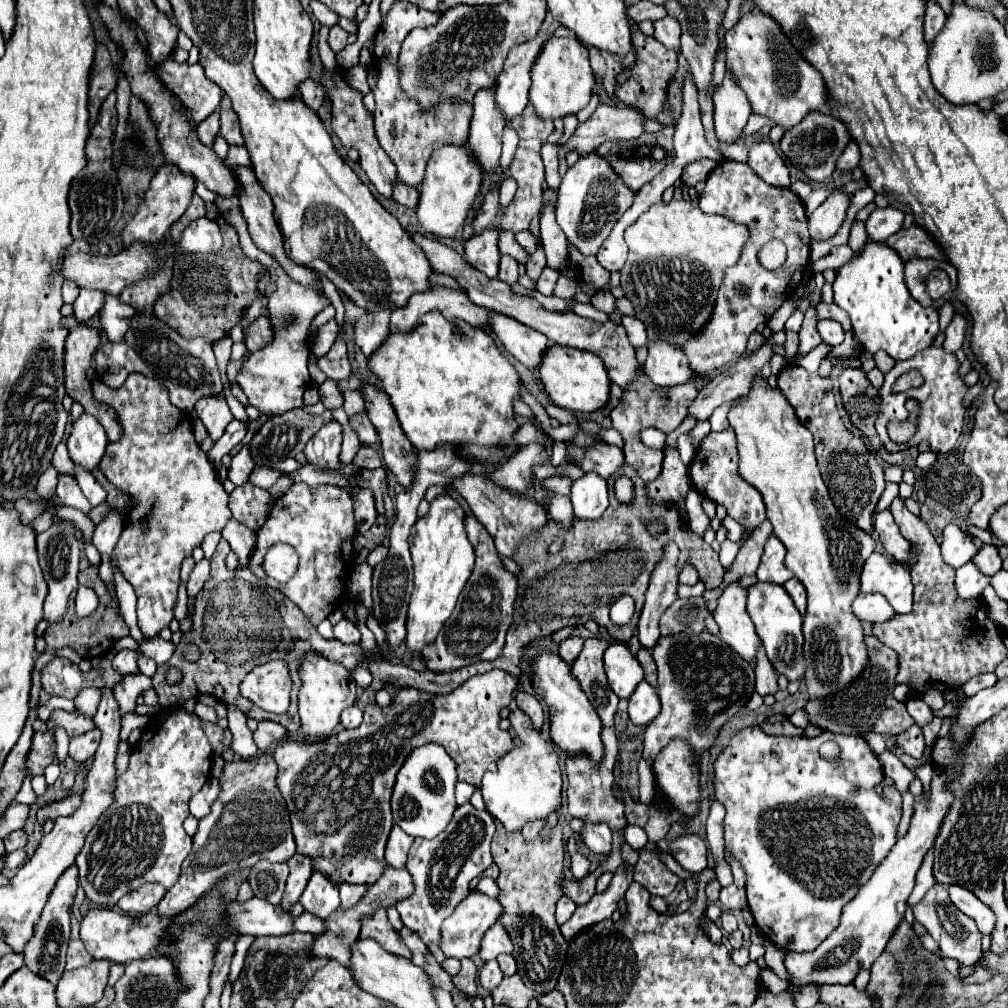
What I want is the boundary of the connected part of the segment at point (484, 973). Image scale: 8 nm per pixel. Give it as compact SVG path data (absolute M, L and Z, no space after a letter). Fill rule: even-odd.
M491 960L487 962L481 970L479 970L479 984L485 988L485 990L491 990L499 984L499 980L503 980L503 974L499 972L499 966L497 966L497 960Z

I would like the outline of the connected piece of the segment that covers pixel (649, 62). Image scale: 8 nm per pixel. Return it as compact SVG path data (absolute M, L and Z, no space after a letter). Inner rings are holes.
M631 22L631 30L633 30L633 46L637 52L637 62L631 70L631 76L627 82L619 84L619 92L617 98L621 104L631 106L635 110L639 110L643 116L647 118L655 118L663 106L665 106L665 98L667 98L667 88L673 82L673 76L677 72L677 50L669 50L665 48L661 42L657 42L653 36L645 36L637 30L637 24Z

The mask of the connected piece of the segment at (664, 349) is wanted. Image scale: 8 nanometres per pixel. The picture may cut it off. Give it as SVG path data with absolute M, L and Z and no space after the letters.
M665 340L649 342L645 374L659 388L679 386L679 384L689 382L695 376L695 372L689 366L687 356L679 348L667 344Z

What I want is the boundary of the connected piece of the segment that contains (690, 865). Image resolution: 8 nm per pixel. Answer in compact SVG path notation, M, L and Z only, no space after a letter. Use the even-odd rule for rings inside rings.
M683 834L671 840L673 858L689 872L703 872L707 868L707 848L697 834Z

